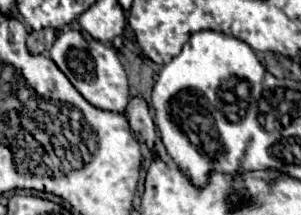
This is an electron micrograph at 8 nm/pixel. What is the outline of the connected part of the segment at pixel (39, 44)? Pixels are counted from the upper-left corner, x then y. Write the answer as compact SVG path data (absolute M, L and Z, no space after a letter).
M40 30L40 32L30 32L26 48L30 54L46 54L52 48L52 42L56 38L54 30Z

